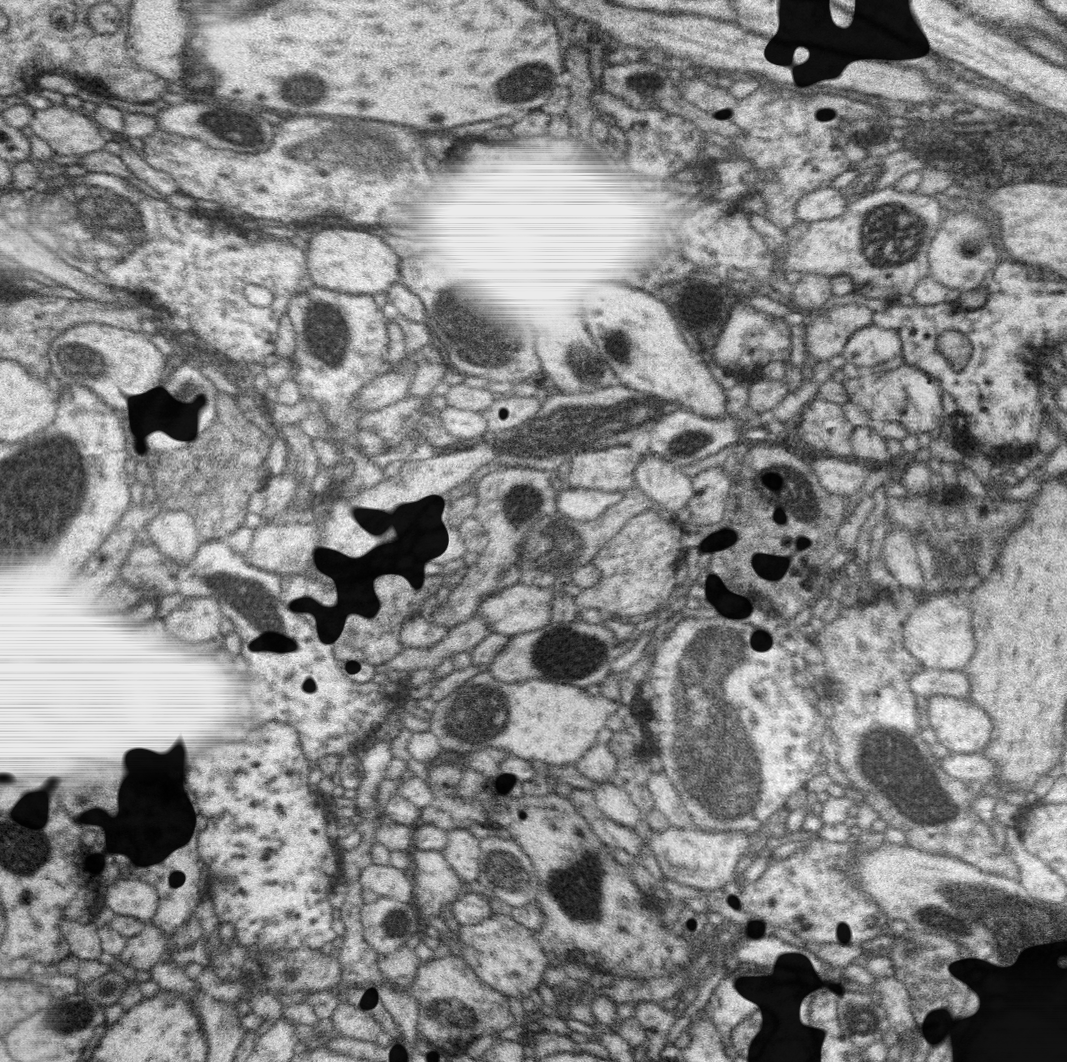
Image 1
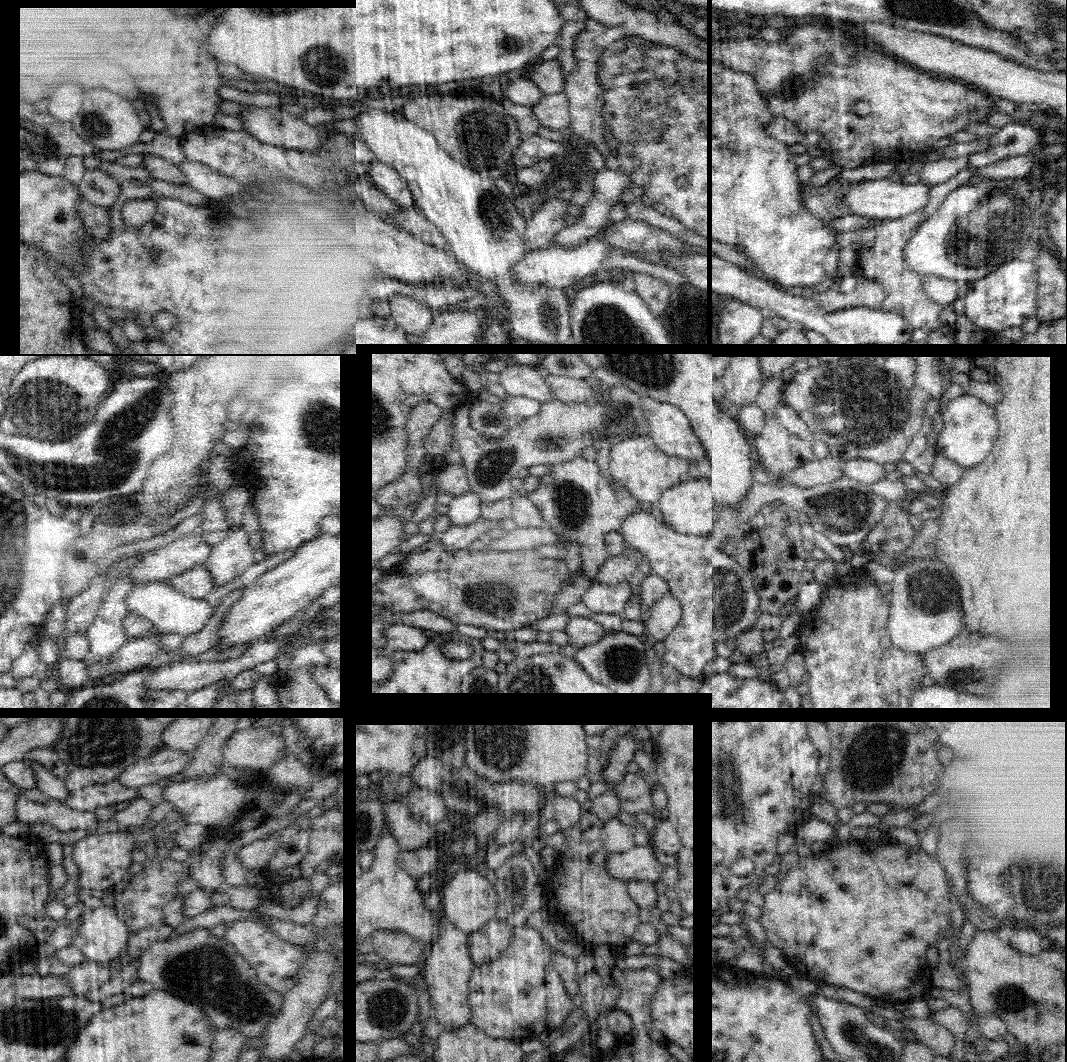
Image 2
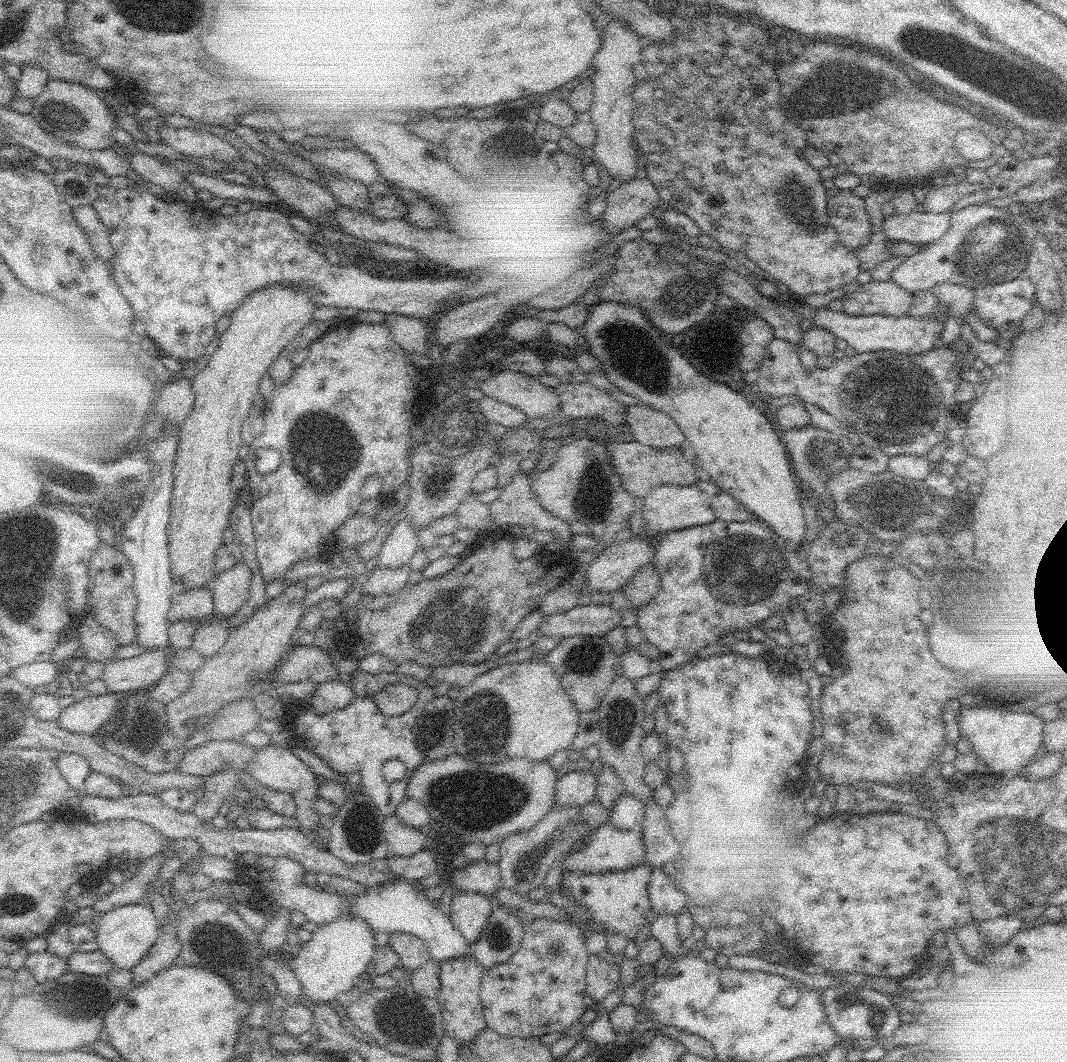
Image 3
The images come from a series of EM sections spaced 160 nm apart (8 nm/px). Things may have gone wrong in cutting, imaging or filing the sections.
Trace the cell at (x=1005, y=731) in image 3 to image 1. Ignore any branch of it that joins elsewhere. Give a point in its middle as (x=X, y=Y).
(x=961, y=727)

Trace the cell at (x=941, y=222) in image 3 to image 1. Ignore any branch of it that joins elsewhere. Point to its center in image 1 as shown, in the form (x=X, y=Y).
(x=826, y=204)

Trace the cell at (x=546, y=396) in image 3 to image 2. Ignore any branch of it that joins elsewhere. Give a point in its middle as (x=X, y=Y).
(x=519, y=381)

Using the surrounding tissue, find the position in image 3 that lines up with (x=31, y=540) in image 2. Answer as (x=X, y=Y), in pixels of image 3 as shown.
(x=77, y=549)

